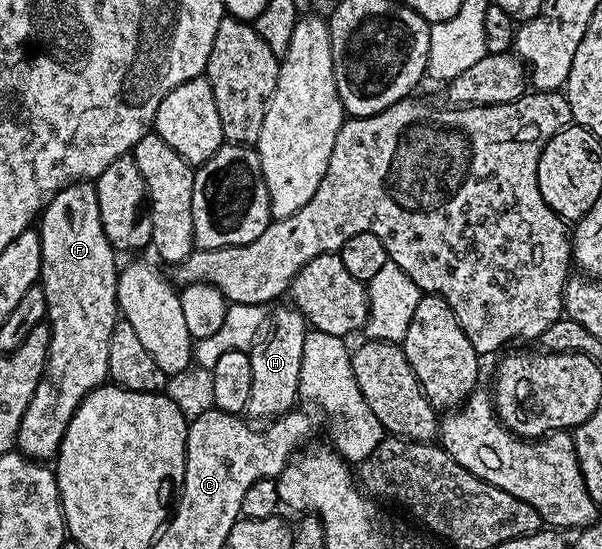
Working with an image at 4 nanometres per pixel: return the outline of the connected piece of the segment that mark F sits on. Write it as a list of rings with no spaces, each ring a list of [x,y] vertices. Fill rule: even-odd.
[[[90,181],[75,182],[72,186],[65,187],[64,190],[58,190],[49,200],[49,204],[44,206],[43,213],[37,222],[37,233],[41,240],[41,272],[39,273],[39,282],[45,292],[45,304],[47,305],[46,321],[51,327],[51,347],[47,357],[47,367],[43,369],[41,380],[37,384],[37,392],[33,392],[33,400],[29,400],[29,408],[25,408],[25,416],[21,416],[21,428],[19,429],[19,440],[17,443],[18,453],[27,458],[36,460],[51,460],[59,453],[59,445],[65,436],[65,428],[69,428],[69,420],[73,420],[73,412],[93,392],[98,386],[104,385],[109,378],[109,336],[113,336],[113,328],[117,319],[120,317],[119,297],[115,294],[115,289],[119,283],[120,263],[115,263],[117,251],[114,246],[109,244],[105,232],[101,228],[101,208],[97,208],[97,192]]]

